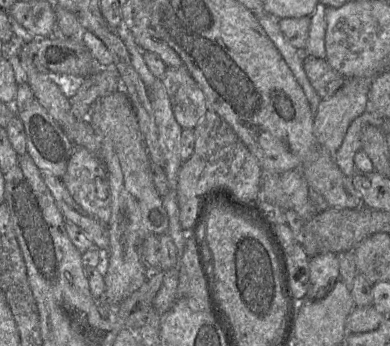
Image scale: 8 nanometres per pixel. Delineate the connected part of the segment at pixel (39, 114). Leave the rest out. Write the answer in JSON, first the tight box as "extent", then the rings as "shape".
{"extent":[16,98,76,180],"shape":[[[36,98],[27,109],[22,112],[16,111],[16,113],[24,124],[27,154],[33,159],[42,174],[51,174],[61,180],[66,173],[68,161],[74,153],[76,145]]]}

